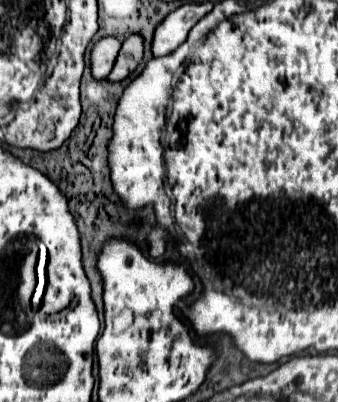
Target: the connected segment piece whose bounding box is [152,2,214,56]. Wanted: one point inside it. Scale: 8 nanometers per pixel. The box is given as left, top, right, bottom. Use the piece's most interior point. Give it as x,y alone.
169,35

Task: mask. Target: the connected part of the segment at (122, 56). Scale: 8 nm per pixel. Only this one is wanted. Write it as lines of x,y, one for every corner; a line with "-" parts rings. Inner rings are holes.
130,34
122,44
122,50
116,58
116,64
114,64
108,80
120,82
126,76
130,76
142,62
142,56
144,56
144,38
140,34

